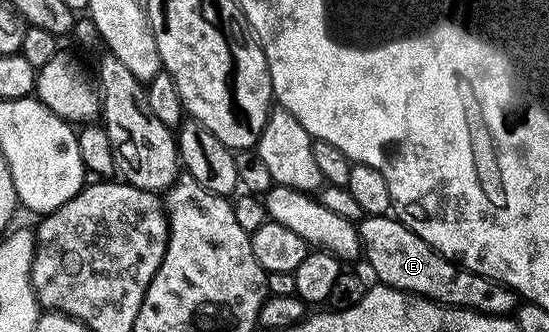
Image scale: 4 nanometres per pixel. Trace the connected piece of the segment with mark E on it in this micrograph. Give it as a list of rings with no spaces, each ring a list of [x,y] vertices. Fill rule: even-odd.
[[[392,215],[365,216],[357,224],[357,233],[361,236],[363,260],[377,275],[376,283],[386,284],[400,292],[409,292],[412,296],[422,296],[424,300],[433,300],[437,304],[470,308],[488,316],[509,316],[519,303],[516,292],[448,260]]]

